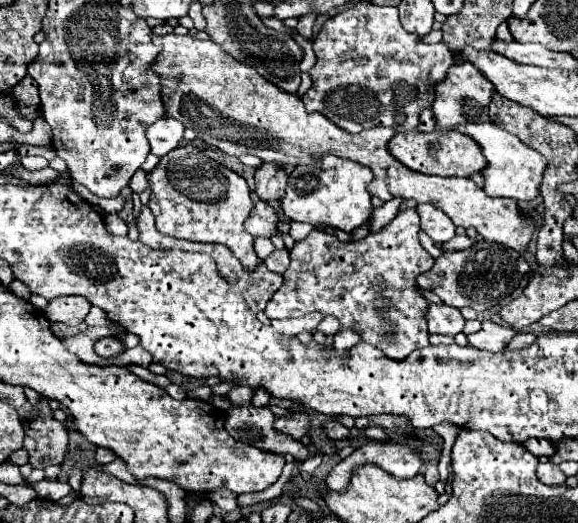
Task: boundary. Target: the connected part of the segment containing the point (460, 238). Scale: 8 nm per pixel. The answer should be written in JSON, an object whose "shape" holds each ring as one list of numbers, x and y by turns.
{"shape":[[457,235,457,237,453,237,451,241,447,241,447,243,443,245,443,249,449,249,449,251,459,251,459,249,469,247,471,243,475,243,475,239,473,239,473,237,467,237,467,235]]}

